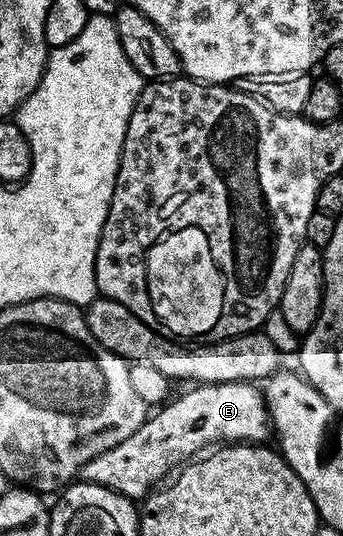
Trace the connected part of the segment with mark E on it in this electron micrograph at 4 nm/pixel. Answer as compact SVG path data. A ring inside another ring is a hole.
M252 382L248 383L203 383L200 385L190 386L189 391L185 391L181 396L170 398L164 405L158 406L157 411L146 418L143 425L139 425L139 429L135 429L135 433L131 433L131 437L127 437L127 441L119 441L119 445L115 445L115 449L107 449L107 453L101 453L97 457L92 458L87 465L81 467L80 478L84 482L101 484L104 487L110 488L112 491L119 492L121 495L127 496L129 499L134 501L144 500L145 496L149 494L154 487L162 482L169 474L169 467L176 468L194 457L200 456L206 449L212 448L214 445L232 445L235 443L248 443L250 445L261 445L266 442L265 439L270 438L271 435L271 424L269 421L269 410L265 407L265 396L260 386L254 385Z

